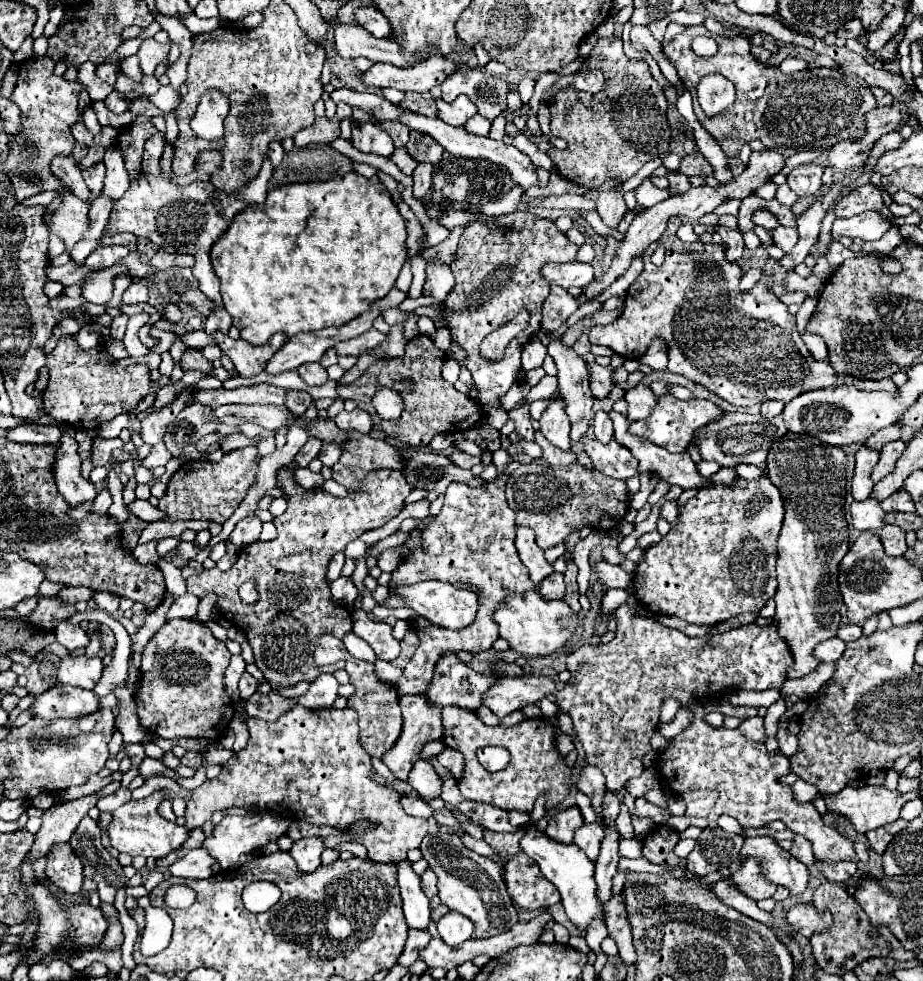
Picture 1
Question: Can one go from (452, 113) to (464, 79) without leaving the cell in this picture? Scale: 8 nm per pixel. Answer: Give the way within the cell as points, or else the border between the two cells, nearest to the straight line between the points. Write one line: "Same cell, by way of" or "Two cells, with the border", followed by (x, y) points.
Two cells, with the border (441, 99), (444, 102), (451, 103), (451, 101), (454, 101), (458, 96), (466, 95), (476, 106)

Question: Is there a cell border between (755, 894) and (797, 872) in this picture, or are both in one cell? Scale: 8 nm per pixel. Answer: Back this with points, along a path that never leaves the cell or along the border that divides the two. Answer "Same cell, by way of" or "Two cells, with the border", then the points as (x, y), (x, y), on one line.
Two cells, with the border (743, 859), (752, 857), (758, 860), (760, 870), (768, 879), (768, 882), (777, 885)

